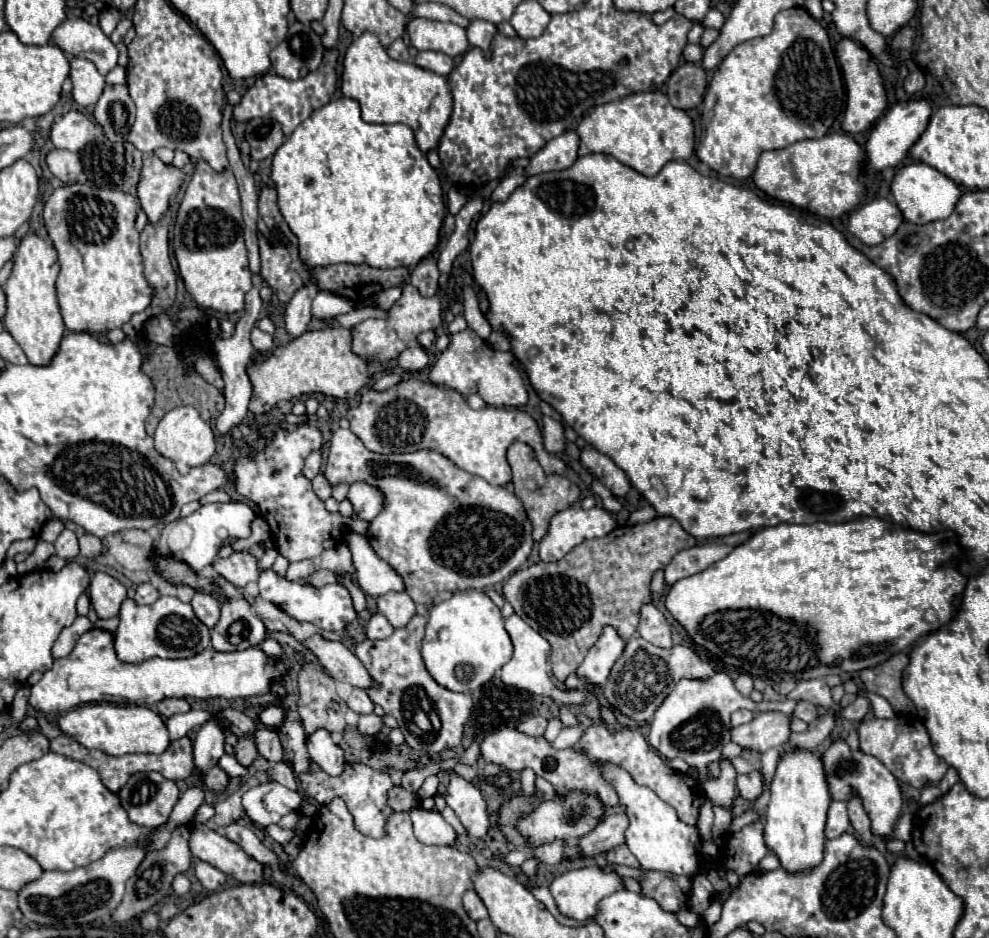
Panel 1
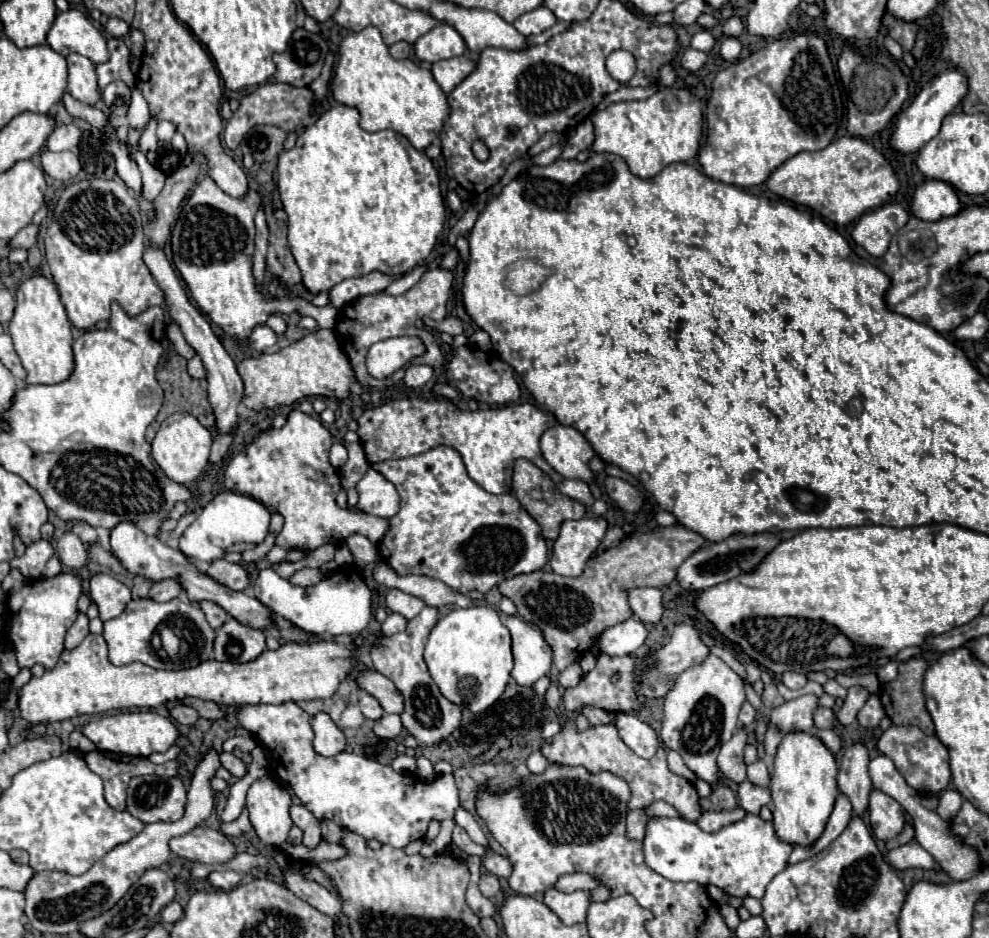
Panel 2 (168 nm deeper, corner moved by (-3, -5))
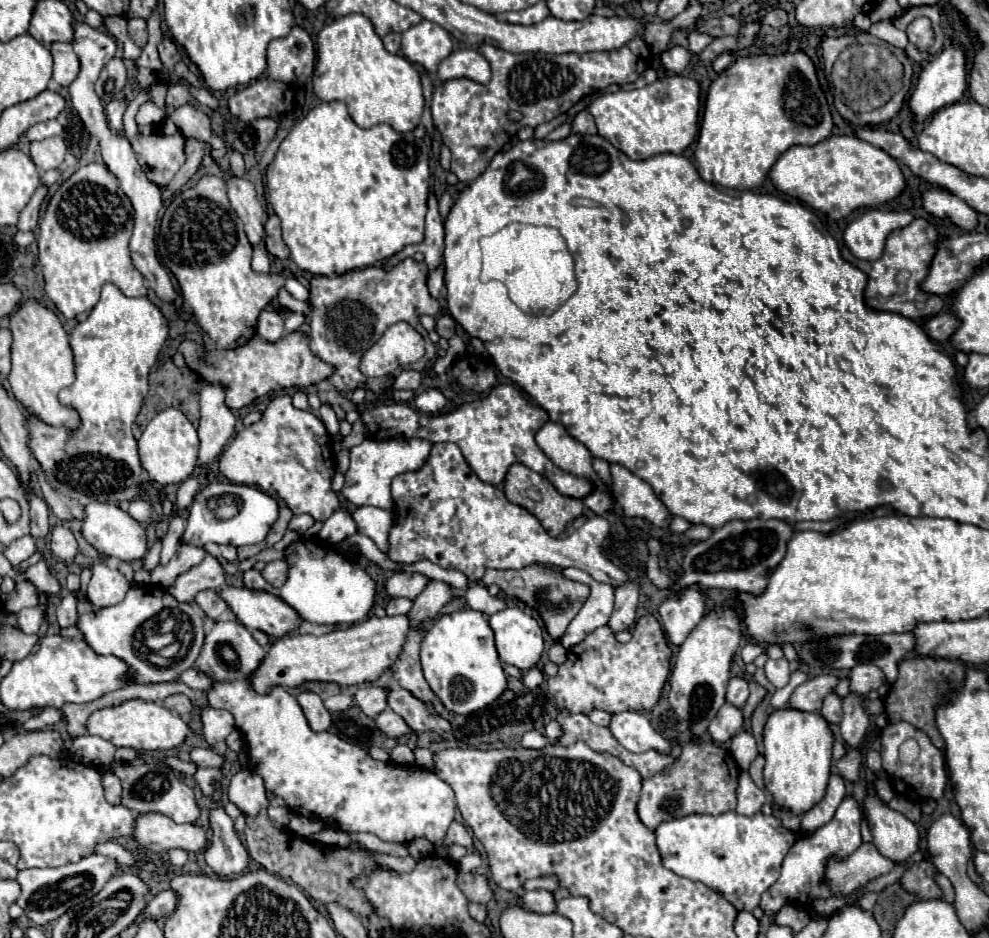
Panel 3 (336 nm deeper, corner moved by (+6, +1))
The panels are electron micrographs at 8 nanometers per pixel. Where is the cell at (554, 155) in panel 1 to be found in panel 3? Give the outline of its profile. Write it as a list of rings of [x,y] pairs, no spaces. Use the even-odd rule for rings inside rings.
[[[586,110],[576,114],[576,118],[572,122],[572,134],[596,134],[594,118]]]

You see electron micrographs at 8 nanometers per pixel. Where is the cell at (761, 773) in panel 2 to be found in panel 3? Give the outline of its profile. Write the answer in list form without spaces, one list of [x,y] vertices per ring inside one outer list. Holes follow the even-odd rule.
[[[756,756],[756,760],[754,760],[754,762],[750,764],[750,768],[748,768],[748,772],[750,772],[750,776],[752,776],[752,780],[754,780],[754,784],[756,784],[758,788],[764,788],[762,768],[764,768],[764,758],[762,758],[762,756]]]

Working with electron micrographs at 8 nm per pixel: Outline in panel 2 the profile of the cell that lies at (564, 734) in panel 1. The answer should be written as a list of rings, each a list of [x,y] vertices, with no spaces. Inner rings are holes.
[[[599,654],[597,664],[591,672],[587,672],[581,682],[573,688],[565,688],[563,692],[563,702],[561,708],[567,708],[569,712],[575,714],[575,722],[579,730],[587,730],[589,728],[589,720],[583,716],[583,706],[591,706],[591,708],[603,708],[607,712],[631,712],[631,710],[641,710],[643,704],[639,702],[637,694],[635,694],[635,666],[637,666],[637,658],[635,656],[609,656],[609,654]],[[611,676],[619,676],[617,680],[613,680]]]

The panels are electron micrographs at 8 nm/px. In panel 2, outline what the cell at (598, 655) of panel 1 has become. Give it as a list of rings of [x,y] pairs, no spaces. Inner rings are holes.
[[[631,616],[625,622],[607,628],[601,634],[601,652],[609,656],[637,654],[637,650],[643,648],[647,634],[649,634],[649,626],[637,620],[635,616]]]

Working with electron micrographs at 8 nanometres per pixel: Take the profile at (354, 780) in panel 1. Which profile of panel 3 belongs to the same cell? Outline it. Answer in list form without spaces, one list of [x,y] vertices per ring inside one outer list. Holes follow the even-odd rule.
[[[218,620],[206,634],[196,668],[214,676],[216,684],[208,690],[208,706],[228,710],[234,716],[236,728],[246,738],[250,768],[264,778],[266,790],[284,798],[296,814],[328,822],[338,830],[370,832],[380,840],[398,844],[426,838],[440,848],[456,814],[452,788],[432,770],[386,764],[330,732],[314,734],[298,700],[282,686],[272,688],[270,696],[256,694],[250,688],[250,674],[264,654],[266,650],[240,622]]]

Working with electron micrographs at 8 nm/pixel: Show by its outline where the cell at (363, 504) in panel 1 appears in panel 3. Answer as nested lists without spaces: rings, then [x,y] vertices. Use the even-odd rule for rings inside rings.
[[[394,438],[388,442],[378,442],[378,440],[364,440],[360,446],[354,446],[350,450],[350,468],[346,472],[346,482],[342,488],[342,496],[352,502],[354,506],[376,506],[384,510],[392,510],[394,502],[390,496],[390,482],[394,476],[400,472],[410,472],[418,470],[428,454],[430,454],[432,444],[428,440],[404,440],[404,438]]]

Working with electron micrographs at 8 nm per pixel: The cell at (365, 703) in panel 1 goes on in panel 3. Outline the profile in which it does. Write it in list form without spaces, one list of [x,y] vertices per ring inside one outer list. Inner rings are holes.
[[[368,686],[368,688],[358,690],[354,700],[356,700],[358,708],[370,718],[378,716],[388,706],[386,704],[386,688],[376,688],[376,686]]]

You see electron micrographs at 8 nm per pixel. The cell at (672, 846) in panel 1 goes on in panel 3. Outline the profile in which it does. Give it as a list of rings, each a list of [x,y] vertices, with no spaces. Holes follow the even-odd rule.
[[[726,812],[720,816],[672,818],[662,822],[654,834],[662,864],[668,870],[722,892],[736,910],[748,912],[758,906],[762,892],[778,880],[782,860],[796,842],[796,834],[788,832],[776,816],[764,816],[762,812],[754,816]]]

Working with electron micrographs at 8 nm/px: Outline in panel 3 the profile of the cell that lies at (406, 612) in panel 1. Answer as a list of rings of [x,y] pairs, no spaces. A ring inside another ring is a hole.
[[[400,572],[400,574],[392,574],[386,580],[386,594],[390,598],[408,598],[414,600],[424,586],[428,584],[428,578],[422,574],[414,574],[414,572]]]

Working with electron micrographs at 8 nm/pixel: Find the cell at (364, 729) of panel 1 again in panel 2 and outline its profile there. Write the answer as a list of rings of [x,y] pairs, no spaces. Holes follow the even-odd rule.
[[[385,714],[375,722],[373,730],[379,738],[397,738],[403,732],[403,724],[397,714]]]

